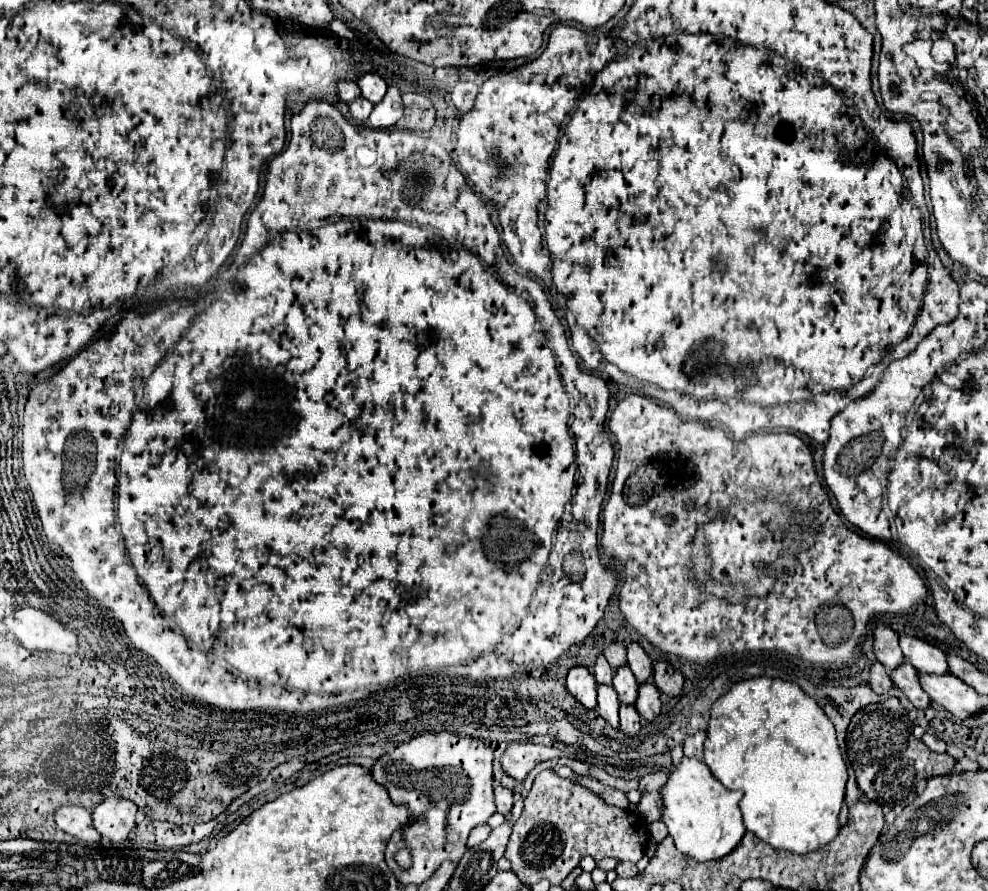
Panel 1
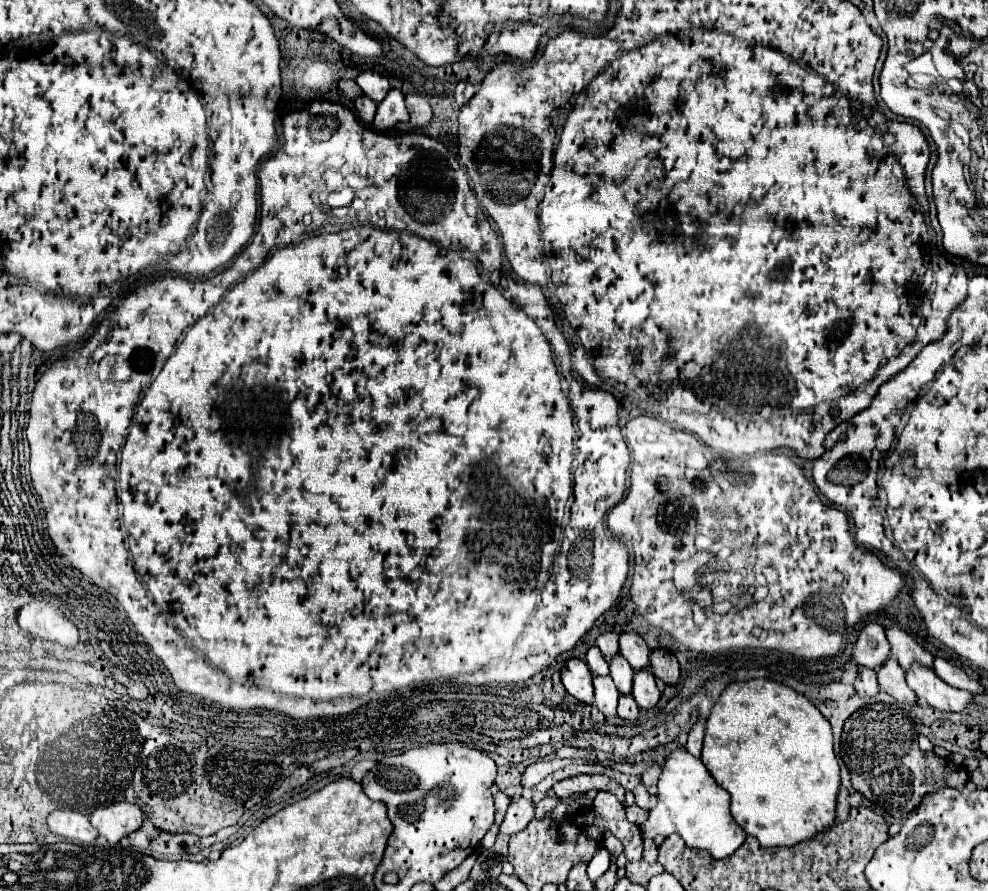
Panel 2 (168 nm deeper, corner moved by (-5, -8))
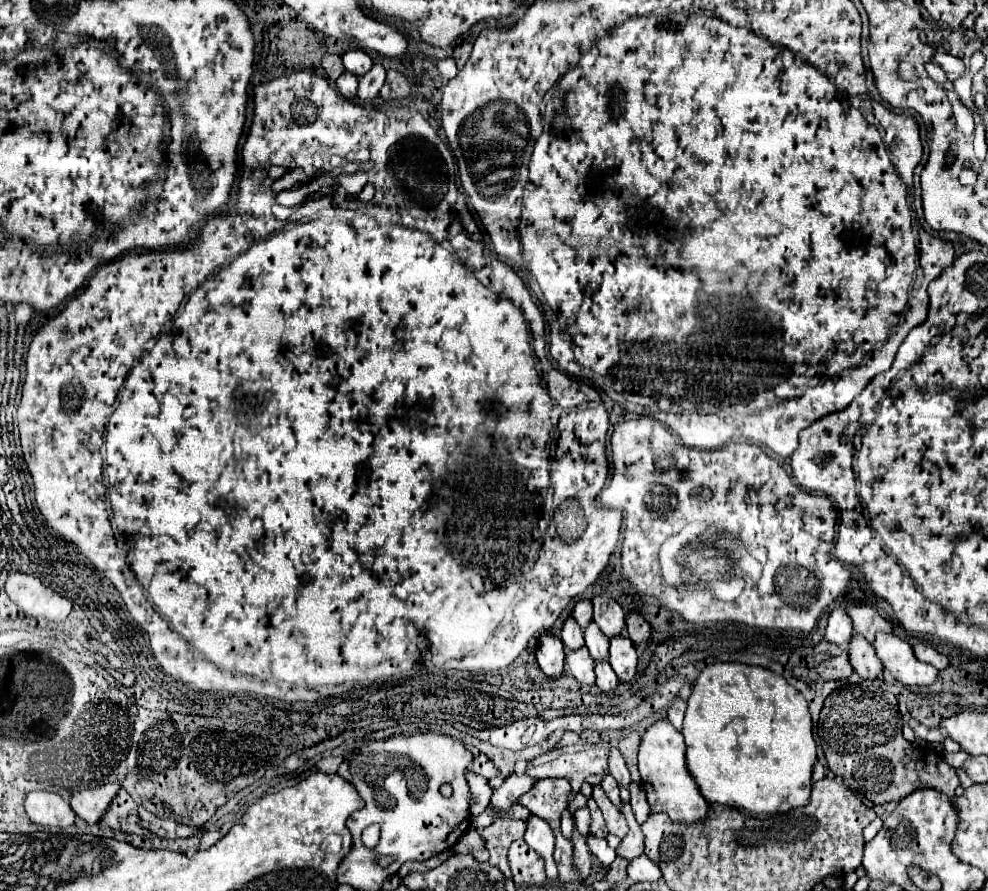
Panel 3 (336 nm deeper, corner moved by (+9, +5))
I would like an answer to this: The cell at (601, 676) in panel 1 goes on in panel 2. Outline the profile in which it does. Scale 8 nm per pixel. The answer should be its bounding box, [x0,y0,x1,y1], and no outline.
[585,646,607,676]

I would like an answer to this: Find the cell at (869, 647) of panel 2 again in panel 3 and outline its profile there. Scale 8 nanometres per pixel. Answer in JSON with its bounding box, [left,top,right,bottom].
[825,609,853,645]

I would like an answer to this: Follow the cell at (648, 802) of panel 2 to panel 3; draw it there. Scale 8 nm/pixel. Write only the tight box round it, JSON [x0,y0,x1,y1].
[609,749,631,787]

